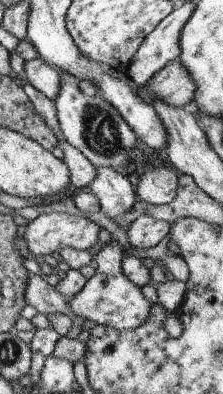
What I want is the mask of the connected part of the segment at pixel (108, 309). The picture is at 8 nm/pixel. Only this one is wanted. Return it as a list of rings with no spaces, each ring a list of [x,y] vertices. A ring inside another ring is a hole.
[[[115,239],[104,243],[94,256],[96,272],[86,281],[78,294],[67,299],[69,309],[80,318],[92,320],[98,325],[106,325],[116,330],[133,329],[140,326],[149,315],[151,302],[141,292],[141,288],[126,278],[121,271],[121,262],[126,251]]]

